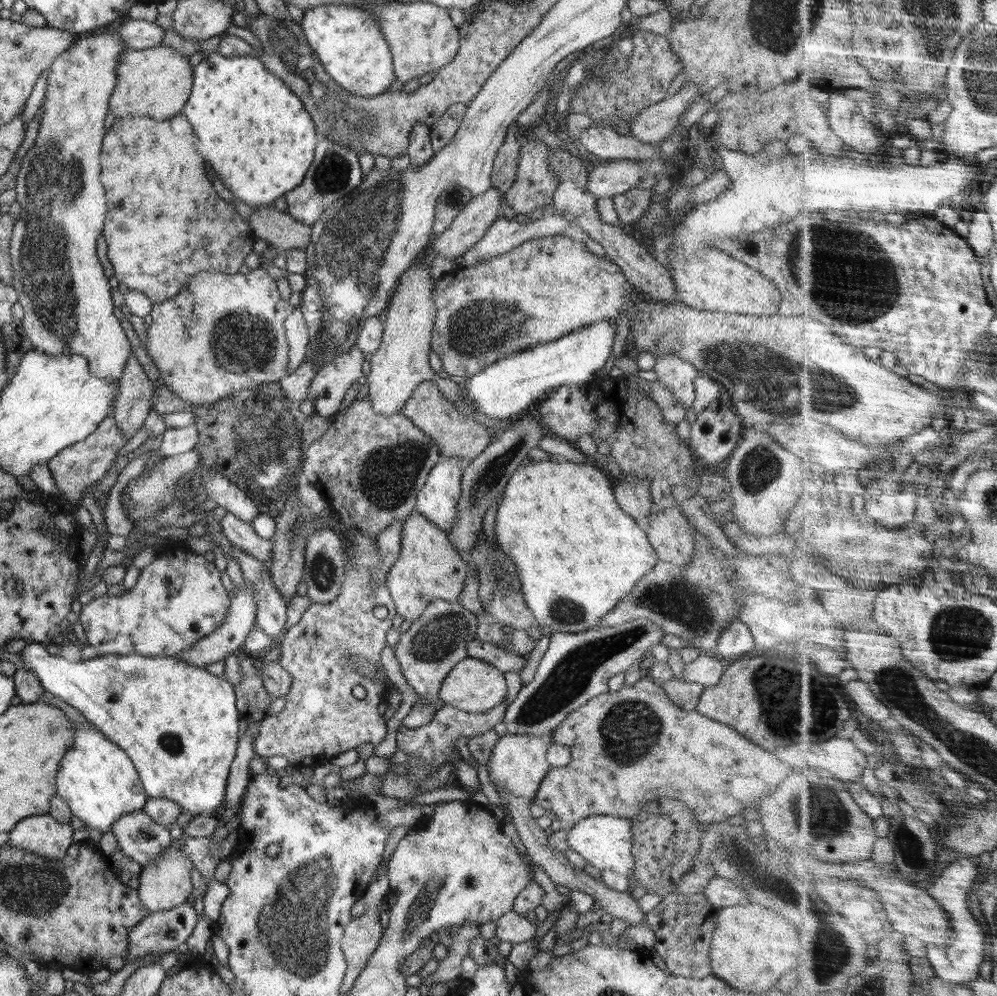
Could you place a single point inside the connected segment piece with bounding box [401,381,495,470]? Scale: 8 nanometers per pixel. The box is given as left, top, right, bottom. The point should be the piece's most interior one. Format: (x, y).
(456, 434)

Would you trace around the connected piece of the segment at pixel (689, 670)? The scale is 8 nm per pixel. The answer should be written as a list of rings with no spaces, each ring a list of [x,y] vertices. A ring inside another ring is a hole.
[[[701,653],[699,657],[685,664],[683,680],[702,684],[705,687],[716,686],[724,672],[720,657]]]

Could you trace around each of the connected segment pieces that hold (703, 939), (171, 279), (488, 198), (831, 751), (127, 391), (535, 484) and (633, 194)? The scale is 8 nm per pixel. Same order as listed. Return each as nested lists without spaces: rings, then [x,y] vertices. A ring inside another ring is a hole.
[[[704,892],[684,896],[667,894],[654,910],[645,913],[644,924],[652,929],[655,936],[653,951],[658,952],[672,975],[702,979],[713,974],[709,951],[713,930],[716,928],[717,913],[718,909],[708,900]]]
[[[180,113],[174,116],[176,118],[170,120],[170,136],[166,136],[166,121],[154,120],[149,116],[115,119],[114,126],[104,134],[100,156],[100,182],[106,190],[108,202],[104,224],[104,238],[108,240],[107,257],[121,288],[142,292],[153,304],[174,298],[198,272],[239,273],[244,258],[252,252],[255,238],[249,223],[232,208],[232,204],[222,202],[216,196],[206,174],[204,158],[194,148],[194,132],[186,122],[185,115]]]
[[[496,187],[473,196],[460,209],[448,228],[433,237],[432,246],[438,252],[438,257],[453,261],[472,248],[492,223],[500,218],[503,203]]]
[[[834,738],[824,744],[796,744],[788,748],[776,748],[774,752],[778,760],[790,766],[814,766],[841,781],[860,779],[864,772],[864,762],[868,764],[868,756],[856,747],[850,738]],[[858,760],[858,774],[856,774]]]
[[[132,352],[132,355],[130,355],[126,361],[121,379],[119,380],[119,396],[115,398],[112,412],[112,416],[115,418],[118,428],[120,428],[129,439],[144,425],[144,420],[146,420],[148,412],[150,412],[152,405],[151,400],[154,396],[152,389],[153,382],[148,379],[138,359],[136,359]]]
[[[548,459],[539,462],[532,461],[527,466],[520,465],[517,470],[514,470],[514,474],[510,475],[510,480],[508,480],[503,491],[495,522],[496,540],[498,540],[502,551],[506,552],[516,564],[519,585],[521,586],[522,596],[526,599],[528,609],[536,617],[539,626],[547,626],[551,632],[580,633],[590,630],[590,628],[596,628],[602,618],[608,616],[608,612],[614,612],[616,604],[622,600],[621,598],[627,595],[634,588],[634,585],[645,574],[648,574],[649,570],[654,568],[654,565],[659,561],[656,551],[648,541],[647,532],[644,532],[630,515],[618,507],[618,503],[614,499],[614,485],[616,482],[613,481],[611,476],[606,474],[606,470],[593,461],[576,463],[563,459],[554,461]]]
[[[632,187],[622,194],[611,196],[616,214],[621,225],[636,222],[651,204],[654,192],[652,189]]]

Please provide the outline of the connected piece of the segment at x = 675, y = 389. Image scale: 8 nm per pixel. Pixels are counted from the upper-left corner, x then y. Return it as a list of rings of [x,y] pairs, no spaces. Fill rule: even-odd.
[[[676,354],[664,355],[656,359],[653,370],[658,376],[657,381],[664,384],[674,398],[690,410],[695,399],[694,379],[701,376],[691,362]]]

